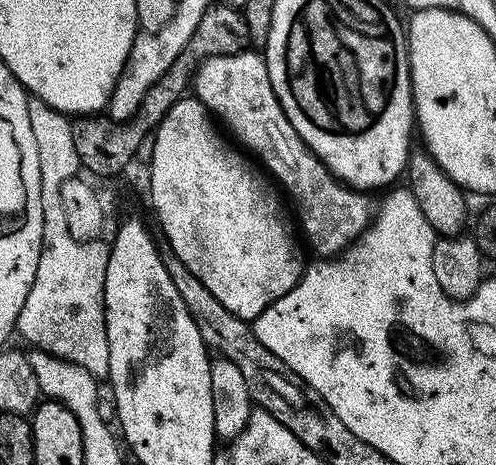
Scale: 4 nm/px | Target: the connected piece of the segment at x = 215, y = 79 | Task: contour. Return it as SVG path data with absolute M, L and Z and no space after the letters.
M249 48L240 54L204 59L196 67L194 94L209 112L232 129L231 137L245 151L255 155L259 165L282 190L284 185L283 193L286 198L288 193L316 256L339 255L372 225L374 202L372 206L368 199L371 197L365 191L338 181L326 164L322 164L320 157L304 143L302 136L294 132L294 124L290 124L274 92L274 84L270 84L270 72L263 53Z

